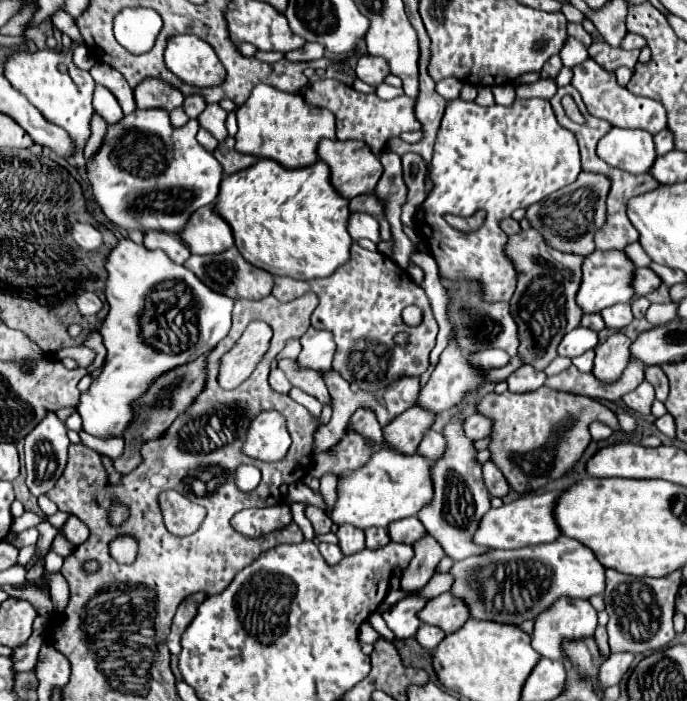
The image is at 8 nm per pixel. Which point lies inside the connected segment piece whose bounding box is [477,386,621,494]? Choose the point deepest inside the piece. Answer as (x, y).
(537, 437)

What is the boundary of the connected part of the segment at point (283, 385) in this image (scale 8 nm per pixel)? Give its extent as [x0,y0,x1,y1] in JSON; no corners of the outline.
[269,368,291,394]

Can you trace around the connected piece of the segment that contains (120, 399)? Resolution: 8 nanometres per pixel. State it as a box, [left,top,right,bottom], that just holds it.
[77,238,233,438]

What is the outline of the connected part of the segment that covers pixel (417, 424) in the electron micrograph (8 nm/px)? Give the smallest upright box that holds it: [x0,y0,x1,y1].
[383,406,435,454]

